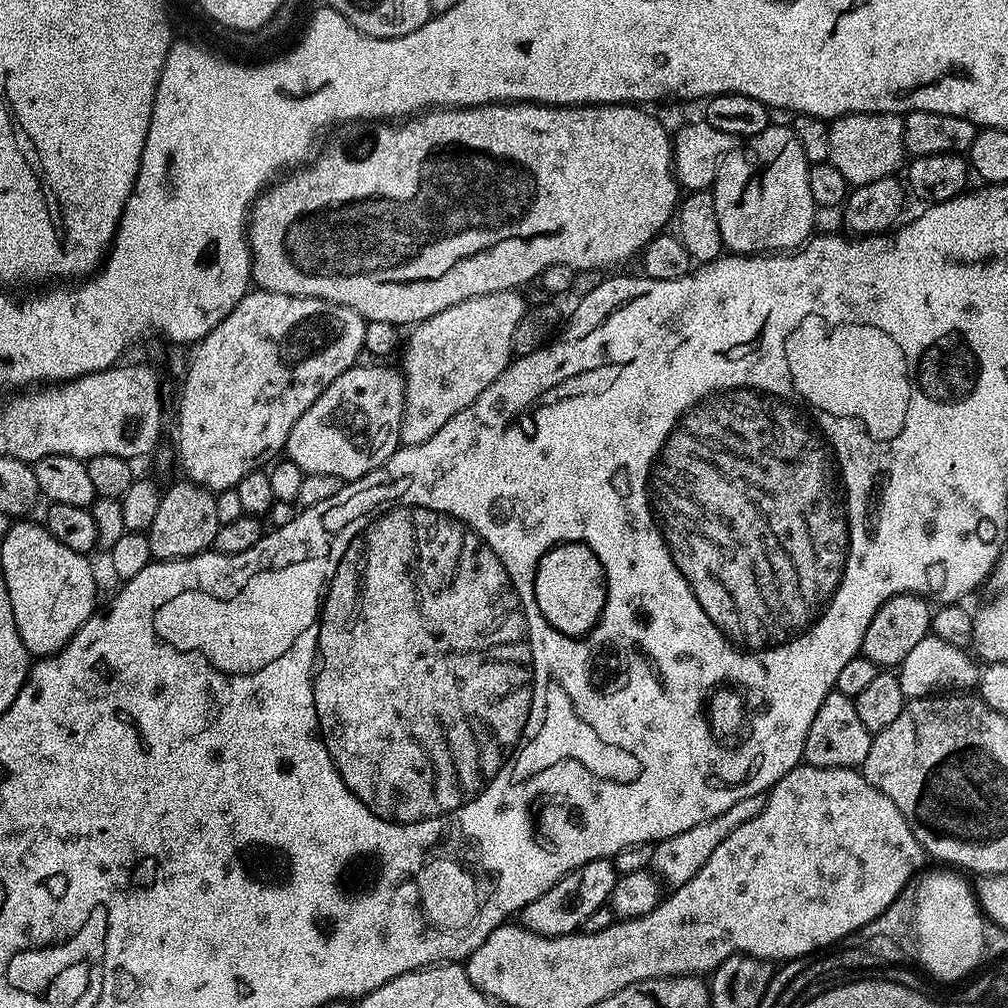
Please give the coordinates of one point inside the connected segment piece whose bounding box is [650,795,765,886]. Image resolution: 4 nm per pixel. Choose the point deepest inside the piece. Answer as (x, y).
(675, 860)

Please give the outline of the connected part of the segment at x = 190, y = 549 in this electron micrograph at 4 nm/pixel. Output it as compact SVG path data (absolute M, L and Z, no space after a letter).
M187 478L165 487L158 502L158 514L146 533L153 557L156 560L181 560L209 551L221 526L215 501L213 493Z

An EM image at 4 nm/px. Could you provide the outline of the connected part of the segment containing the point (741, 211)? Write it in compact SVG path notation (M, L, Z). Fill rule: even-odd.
M769 123L768 128L766 130L762 130L762 134L754 134L753 136L747 137L747 139L745 139L737 148L730 150L722 157L710 191L714 198L714 210L718 214L718 226L722 230L722 242L729 253L738 256L787 254L808 243L810 237L813 235L814 229L812 229L812 227L815 226L816 215L818 215L818 209L814 202L814 194L810 194L809 167L810 165L806 158L806 154L802 150L802 142L798 142L798 138L794 134L794 130L787 123Z

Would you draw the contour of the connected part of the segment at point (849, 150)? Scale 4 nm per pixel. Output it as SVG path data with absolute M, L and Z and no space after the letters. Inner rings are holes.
M855 112L849 116L837 116L828 125L830 130L830 154L827 163L838 166L842 178L849 186L876 182L883 176L896 176L906 160L904 150L904 116L895 112Z

